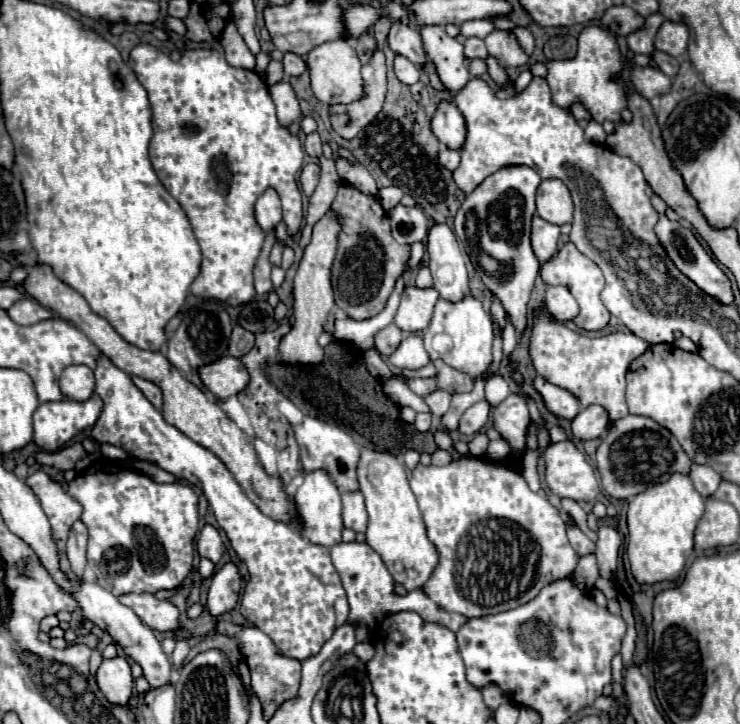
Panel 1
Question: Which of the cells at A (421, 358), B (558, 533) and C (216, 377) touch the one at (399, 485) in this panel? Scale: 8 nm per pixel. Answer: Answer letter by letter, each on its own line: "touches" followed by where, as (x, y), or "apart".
A: apart
B: touches (425, 528)
C: apart

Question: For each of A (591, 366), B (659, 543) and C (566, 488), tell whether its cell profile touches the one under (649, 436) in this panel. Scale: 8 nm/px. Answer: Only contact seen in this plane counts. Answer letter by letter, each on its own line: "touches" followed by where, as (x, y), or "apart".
A: touches (620, 417)
B: touches (657, 483)
C: touches (597, 477)

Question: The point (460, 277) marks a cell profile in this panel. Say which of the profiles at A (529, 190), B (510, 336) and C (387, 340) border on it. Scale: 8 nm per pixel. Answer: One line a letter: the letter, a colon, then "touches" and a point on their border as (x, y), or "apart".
A: touches (459, 243)
B: apart
C: apart

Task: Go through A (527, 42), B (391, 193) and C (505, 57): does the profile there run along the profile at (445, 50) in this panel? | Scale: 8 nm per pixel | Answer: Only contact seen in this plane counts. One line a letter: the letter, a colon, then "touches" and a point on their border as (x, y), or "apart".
A: apart
B: apart
C: apart

